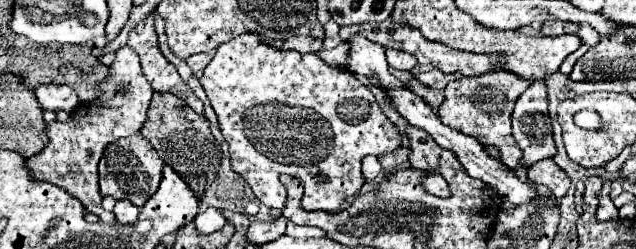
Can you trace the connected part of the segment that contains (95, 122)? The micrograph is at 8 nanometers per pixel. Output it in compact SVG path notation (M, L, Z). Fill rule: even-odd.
M123 46L121 50L117 50L117 58L109 68L109 78L107 82L99 84L99 96L93 102L87 104L79 104L71 114L69 120L65 122L49 122L47 124L47 144L45 148L27 158L27 168L31 168L31 176L35 176L35 180L43 180L43 182L51 182L59 188L65 188L71 196L75 196L83 208L95 216L99 216L101 222L107 224L115 224L115 216L113 212L107 212L101 208L101 194L99 194L99 186L97 186L97 164L103 156L103 150L107 148L107 144L123 138L123 136L131 136L135 132L141 130L143 122L145 122L145 112L149 108L153 96L153 88L149 86L147 78L143 78L141 72L141 64L139 64L139 56L135 56L135 52L129 46Z

